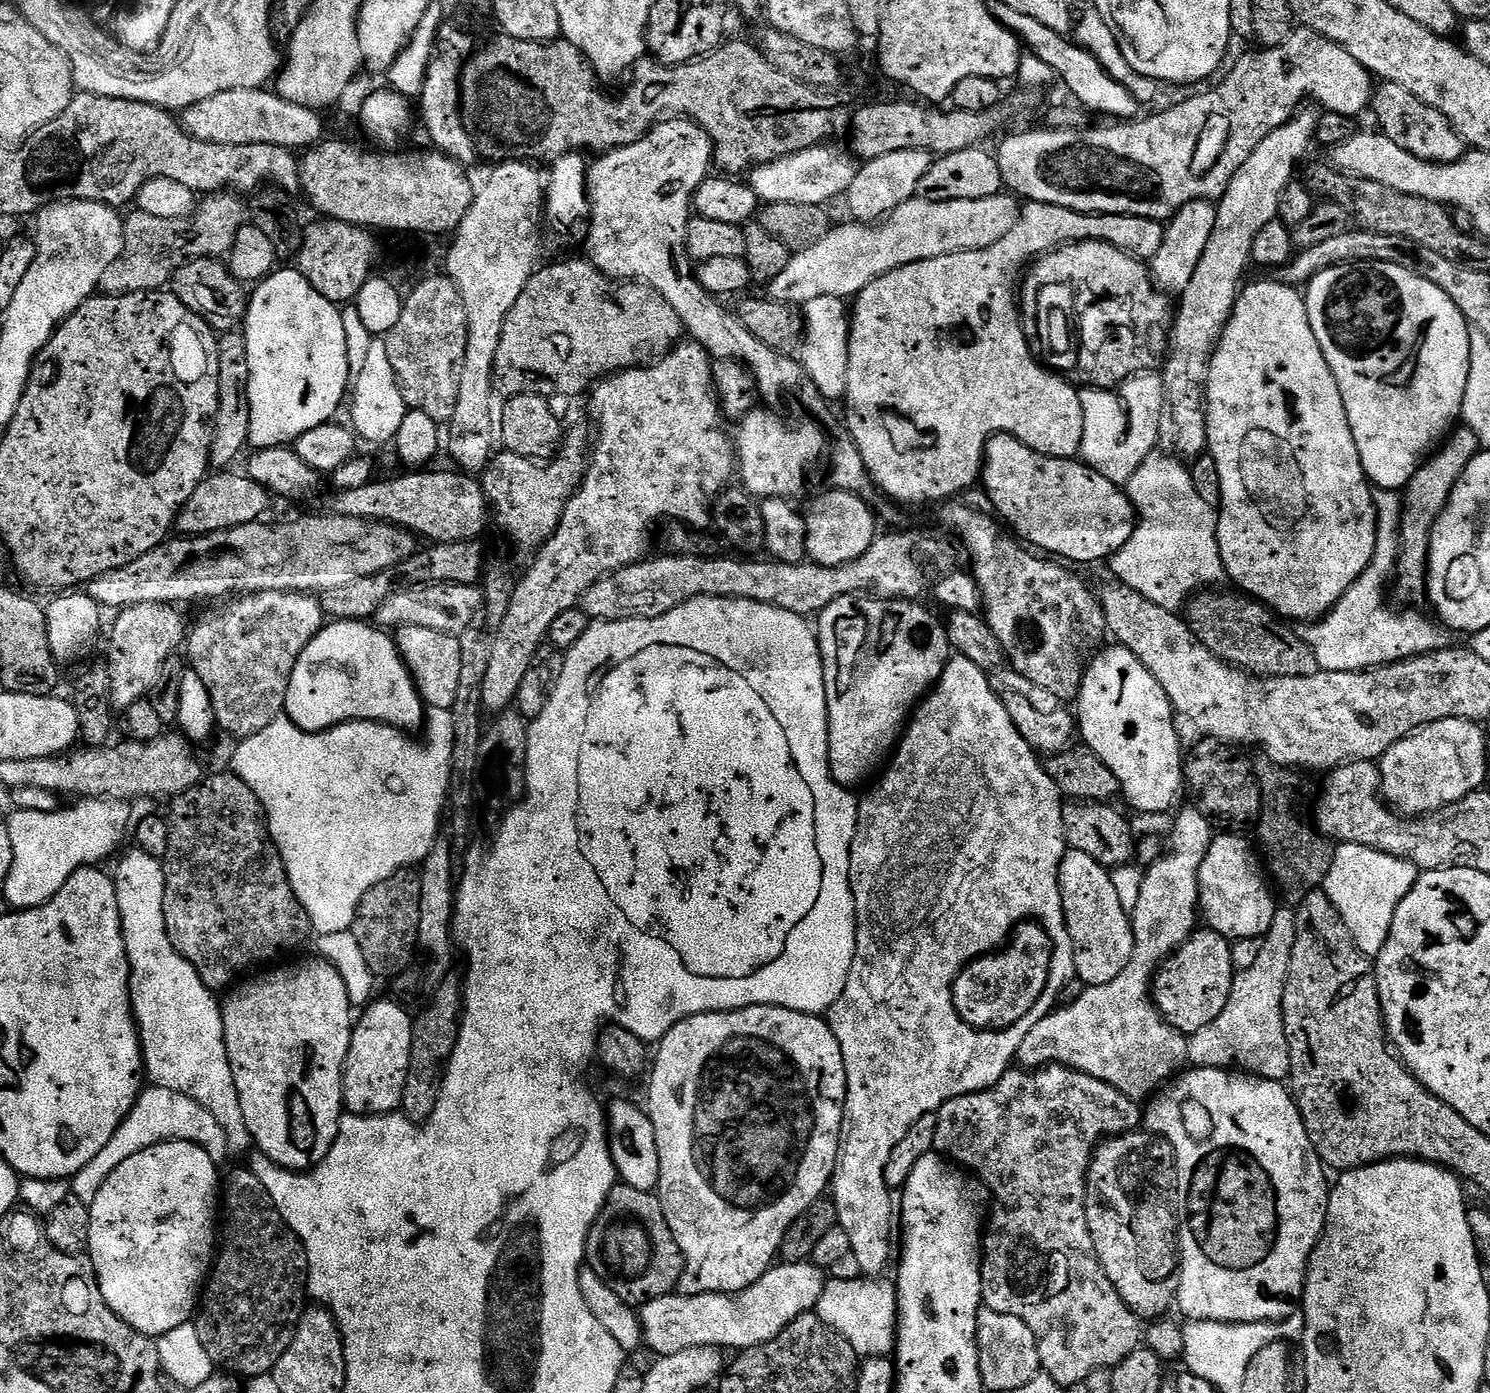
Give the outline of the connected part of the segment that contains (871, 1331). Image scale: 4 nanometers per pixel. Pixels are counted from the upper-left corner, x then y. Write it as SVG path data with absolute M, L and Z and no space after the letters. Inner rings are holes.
M846 1254L846 1258L841 1258L833 1268L830 1269L831 1279L827 1281L822 1290L821 1297L815 1306L816 1315L820 1316L821 1322L826 1323L850 1346L854 1346L857 1357L860 1358L884 1358L895 1349L895 1329L896 1329L896 1290L891 1283L888 1284L884 1278L861 1278L862 1273L858 1266L858 1258L854 1254Z

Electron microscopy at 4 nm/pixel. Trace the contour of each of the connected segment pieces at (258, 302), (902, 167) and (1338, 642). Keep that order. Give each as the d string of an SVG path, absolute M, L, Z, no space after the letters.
M295 267L273 271L255 285L242 331L250 362L248 443L253 449L295 445L302 434L329 423L349 391L346 331L341 309L318 294Z
M898 150L894 154L882 154L882 158L861 163L856 169L854 182L850 182L846 193L848 212L853 221L861 224L879 222L893 212L902 202L913 199L918 190L918 182L922 182L926 170L930 170L933 162L931 152L922 150Z
M1376 488L1372 497L1376 507L1376 545L1366 570L1354 586L1342 594L1327 616L1305 623L1299 629L1302 642L1314 650L1314 658L1318 658L1322 672L1365 672L1384 664L1396 664L1399 660L1455 648L1458 644L1457 637L1449 629L1435 623L1432 625L1412 612L1416 610L1400 613L1388 605L1384 595L1387 592L1389 595L1390 581L1400 557L1400 515L1404 513L1404 501L1400 492L1388 492L1385 488Z

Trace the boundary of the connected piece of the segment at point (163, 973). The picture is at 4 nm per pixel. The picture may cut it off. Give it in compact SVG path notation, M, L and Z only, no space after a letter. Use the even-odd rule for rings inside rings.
M131 851L121 858L120 865L114 871L114 879L124 945L128 951L132 1014L136 1017L136 1031L140 1033L140 1054L144 1058L143 1075L149 1085L186 1094L186 1098L194 1098L198 1106L206 1106L206 1110L214 1114L218 1126L222 1126L226 1134L229 1153L233 1157L247 1157L253 1151L254 1145L250 1130L246 1130L246 1118L242 1118L242 1102L238 1098L234 1074L230 1070L226 1054L221 1001L212 997L215 996L213 989L204 985L194 966L190 966L186 958L179 956L168 940L162 910L162 898L166 894L163 863L145 852Z

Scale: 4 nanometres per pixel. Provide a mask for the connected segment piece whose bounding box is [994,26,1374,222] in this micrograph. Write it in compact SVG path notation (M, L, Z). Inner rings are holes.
M1303 26L1297 27L1296 31L1290 34L1290 38L1286 38L1286 42L1282 42L1282 46L1261 47L1256 51L1260 52L1246 53L1228 73L1225 71L1223 73L1223 76L1225 75L1224 81L1217 88L1212 88L1209 92L1200 92L1197 96L1192 96L1189 100L1184 100L1181 104L1166 109L1165 112L1156 112L1153 116L1146 117L1144 121L1136 118L1131 122L1116 122L1113 123L1113 128L1085 126L1081 129L1054 128L1049 130L1047 127L1041 126L1037 132L1020 132L1017 136L1006 137L1001 142L1000 149L995 149L994 152L998 162L998 170L1002 170L1004 188L1024 202L1053 204L1054 206L1069 208L1075 212L1095 212L1097 216L1118 214L1119 216L1141 216L1142 218L1167 222L1175 216L1178 210L1182 210L1182 206L1186 206L1190 202L1195 200L1219 201L1220 197L1224 195L1224 191L1228 189L1228 184L1234 178L1234 174L1238 174L1242 162L1246 162L1246 158L1250 158L1250 154L1254 154L1254 150L1258 150L1262 138L1266 138L1274 130L1281 128L1287 120L1291 120L1296 115L1298 109L1305 103L1304 96L1317 100L1317 102L1312 102L1319 105L1321 109L1353 118L1359 117L1359 112L1371 105L1374 95L1374 80L1368 71L1364 69L1362 62L1358 62L1358 58L1352 57L1351 54L1346 54L1346 50L1342 50L1342 46L1338 46L1338 42L1334 42L1314 30Z

